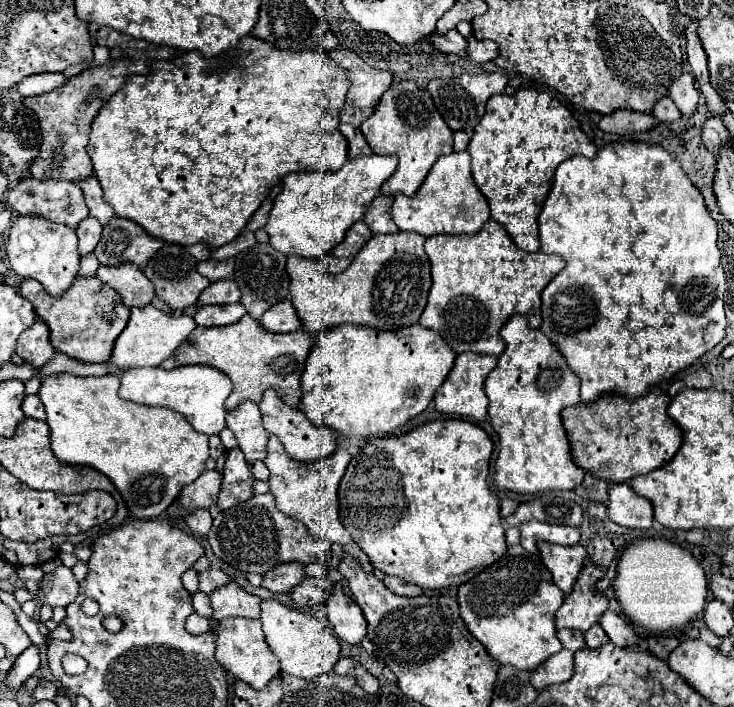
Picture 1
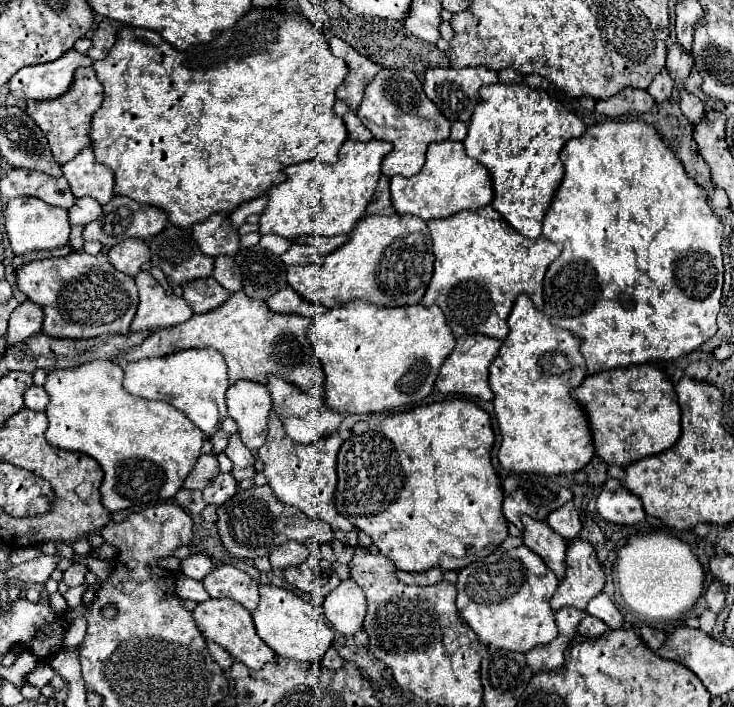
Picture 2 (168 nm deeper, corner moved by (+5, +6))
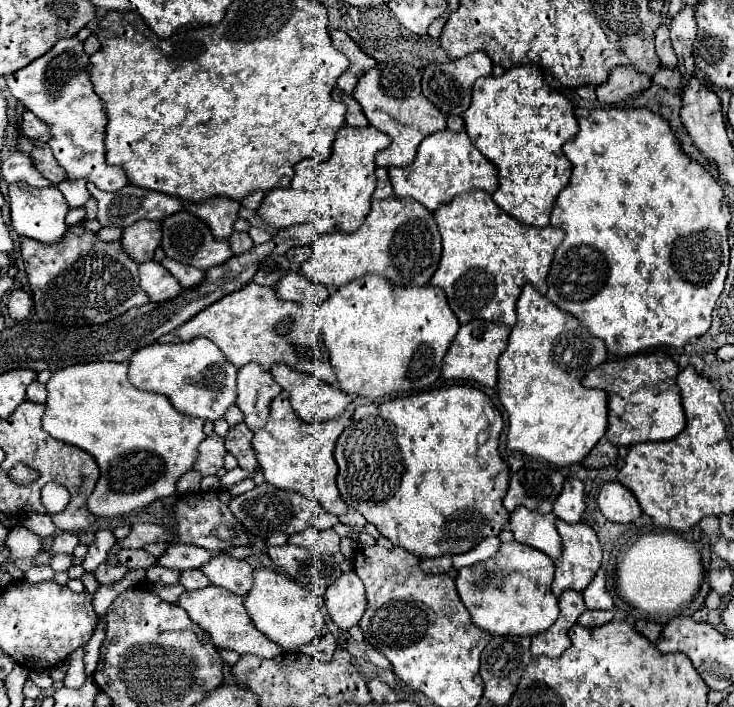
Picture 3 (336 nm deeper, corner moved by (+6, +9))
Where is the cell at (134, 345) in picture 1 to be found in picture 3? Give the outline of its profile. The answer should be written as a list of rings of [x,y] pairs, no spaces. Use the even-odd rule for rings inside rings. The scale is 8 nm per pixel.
[[[155,260],[143,262],[139,266],[139,278],[141,278],[139,284],[147,292],[151,302],[167,302],[183,292],[179,282]]]

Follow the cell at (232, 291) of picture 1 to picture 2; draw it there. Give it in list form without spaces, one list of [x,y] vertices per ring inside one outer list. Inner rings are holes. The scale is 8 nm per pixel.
[[[218,257],[212,277],[230,293],[236,293],[242,289],[242,275],[234,257]]]

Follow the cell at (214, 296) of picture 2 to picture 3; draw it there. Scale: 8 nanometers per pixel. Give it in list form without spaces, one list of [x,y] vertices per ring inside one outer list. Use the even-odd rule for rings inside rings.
[[[165,258],[161,262],[177,280],[183,288],[195,288],[197,284],[201,284],[205,280],[205,272],[193,268],[193,266],[185,266],[185,264],[179,264],[179,262],[173,262],[169,258]]]

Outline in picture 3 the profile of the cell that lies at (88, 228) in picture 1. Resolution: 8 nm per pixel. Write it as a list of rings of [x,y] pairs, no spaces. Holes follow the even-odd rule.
[[[63,180],[57,188],[61,190],[61,194],[65,196],[71,208],[83,208],[91,198],[91,192],[87,190],[85,180]]]

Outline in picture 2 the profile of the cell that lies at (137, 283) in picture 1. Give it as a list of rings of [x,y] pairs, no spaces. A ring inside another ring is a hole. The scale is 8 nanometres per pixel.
[[[128,237],[126,241],[120,241],[116,247],[112,247],[108,251],[108,257],[110,257],[110,263],[118,271],[136,277],[136,273],[142,269],[142,265],[150,259],[150,247],[142,239]]]

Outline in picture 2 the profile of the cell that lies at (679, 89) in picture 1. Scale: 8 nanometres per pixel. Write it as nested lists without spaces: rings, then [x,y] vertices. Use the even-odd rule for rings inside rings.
[[[672,43],[668,47],[668,57],[666,57],[666,67],[670,69],[670,75],[676,83],[676,89],[684,85],[684,79],[690,75],[690,69],[694,67],[694,59],[690,53],[682,49],[682,45]]]

